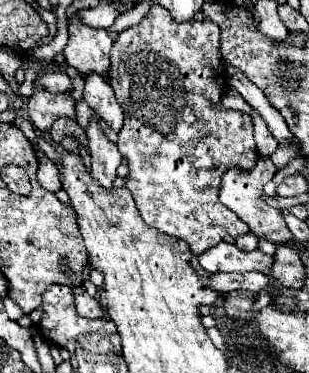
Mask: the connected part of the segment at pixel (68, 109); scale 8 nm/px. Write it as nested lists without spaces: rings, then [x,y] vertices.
[[[35,91],[27,99],[27,111],[33,127],[41,133],[49,133],[51,125],[61,117],[75,119],[75,103],[69,93],[51,95],[47,91]]]

